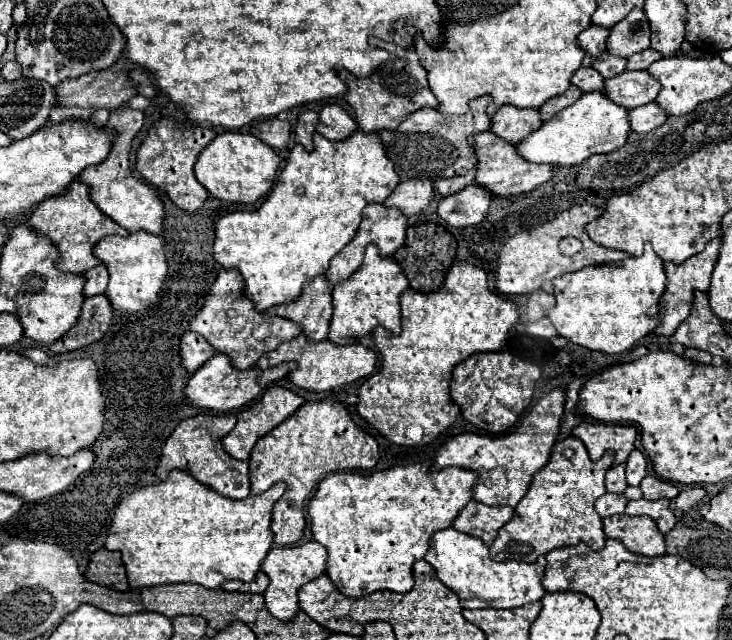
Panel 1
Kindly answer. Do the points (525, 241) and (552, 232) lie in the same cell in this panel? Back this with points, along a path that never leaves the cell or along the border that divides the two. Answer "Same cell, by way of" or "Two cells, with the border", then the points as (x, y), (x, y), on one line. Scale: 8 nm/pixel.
Same cell, by way of (541, 232)

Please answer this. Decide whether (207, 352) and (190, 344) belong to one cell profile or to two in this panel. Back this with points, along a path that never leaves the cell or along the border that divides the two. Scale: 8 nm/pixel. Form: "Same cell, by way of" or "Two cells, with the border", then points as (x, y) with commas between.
Same cell, by way of (208, 349), (199, 347)

